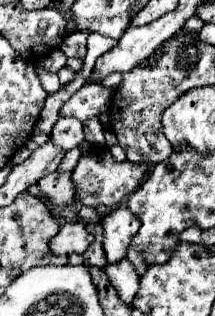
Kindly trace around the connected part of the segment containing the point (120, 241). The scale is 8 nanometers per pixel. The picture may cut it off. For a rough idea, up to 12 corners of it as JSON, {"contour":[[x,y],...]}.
{"contour":[[126,206],[102,220],[106,264],[118,264],[140,220]]}

